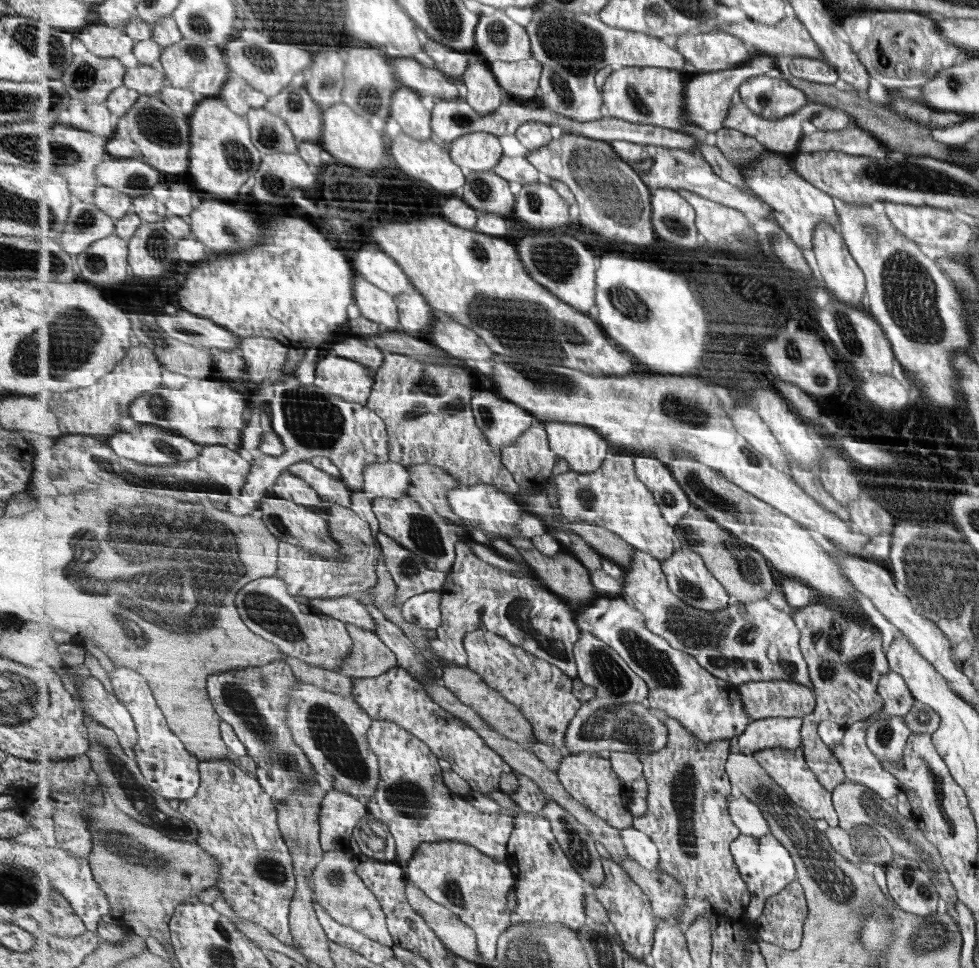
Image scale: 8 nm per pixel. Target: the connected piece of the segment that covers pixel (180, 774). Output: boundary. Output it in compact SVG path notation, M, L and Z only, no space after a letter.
M113 668L109 672L113 692L119 700L130 710L138 728L139 744L135 745L136 761L140 766L146 781L153 790L167 800L180 802L193 798L201 785L200 761L190 751L185 750L183 742L175 736L167 726L167 720L157 706L147 680L129 668Z

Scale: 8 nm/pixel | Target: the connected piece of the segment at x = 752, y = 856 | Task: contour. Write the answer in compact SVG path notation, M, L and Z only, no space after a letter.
M741 833L739 838L731 842L731 856L738 863L739 872L743 876L743 880L750 887L751 897L748 906L748 916L753 921L761 918L763 910L766 909L766 902L779 894L786 886L798 878L799 870L797 869L797 861L790 853L790 850L783 846L779 839L775 838L773 833L769 833L762 837L747 836Z

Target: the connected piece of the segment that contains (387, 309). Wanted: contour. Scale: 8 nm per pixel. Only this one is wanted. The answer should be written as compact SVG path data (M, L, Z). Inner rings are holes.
M363 275L355 278L355 314L377 323L383 330L400 330L396 298L385 293Z

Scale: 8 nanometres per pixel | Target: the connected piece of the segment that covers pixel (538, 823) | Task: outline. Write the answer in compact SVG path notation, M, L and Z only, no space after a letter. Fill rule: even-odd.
M541 814L517 815L508 850L507 860L513 868L518 890L518 921L561 922L575 930L587 925L590 919L585 910L585 893L591 891L590 887L567 858L547 817Z

